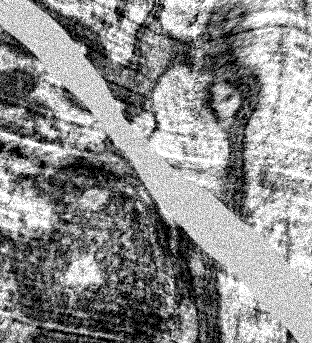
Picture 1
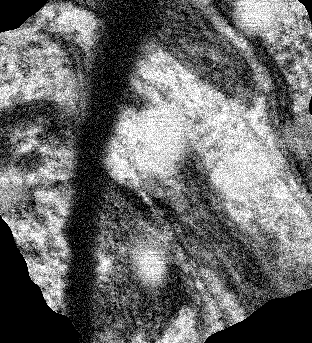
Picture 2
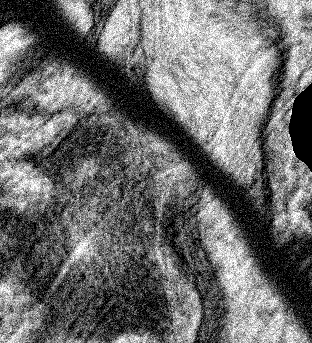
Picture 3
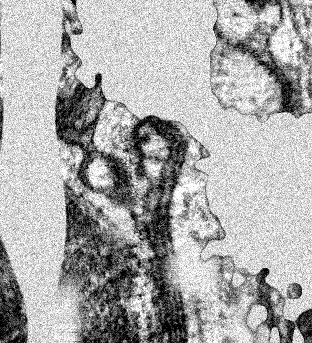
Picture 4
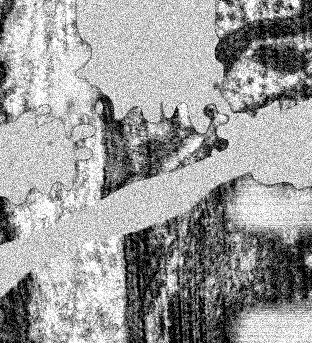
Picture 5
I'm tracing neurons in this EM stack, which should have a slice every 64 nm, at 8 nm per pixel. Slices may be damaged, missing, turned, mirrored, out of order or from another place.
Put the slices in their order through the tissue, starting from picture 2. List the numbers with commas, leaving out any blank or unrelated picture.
2, 1, 3, 5, 4

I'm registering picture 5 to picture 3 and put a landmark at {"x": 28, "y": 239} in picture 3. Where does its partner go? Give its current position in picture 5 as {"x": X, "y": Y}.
{"x": 289, "y": 260}

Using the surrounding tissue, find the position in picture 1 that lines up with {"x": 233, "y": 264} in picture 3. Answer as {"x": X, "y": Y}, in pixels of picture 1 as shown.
{"x": 227, "y": 300}

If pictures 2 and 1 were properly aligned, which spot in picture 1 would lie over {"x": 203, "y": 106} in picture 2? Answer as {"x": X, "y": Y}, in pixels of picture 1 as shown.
{"x": 288, "y": 155}

